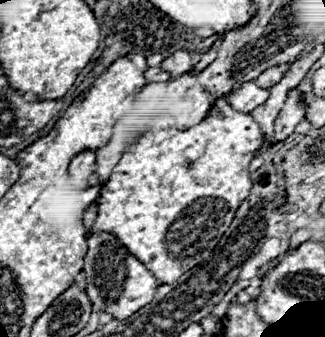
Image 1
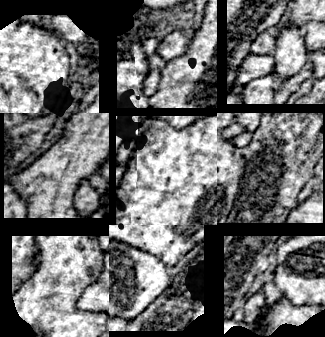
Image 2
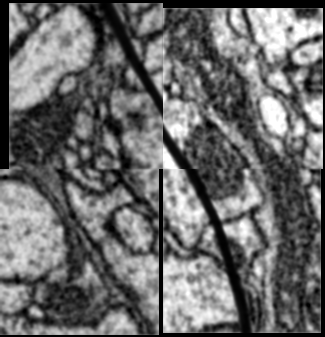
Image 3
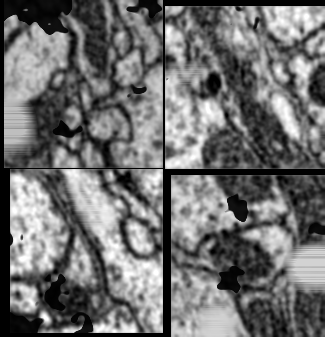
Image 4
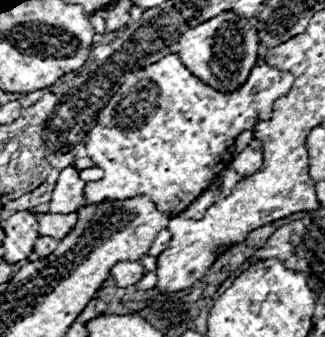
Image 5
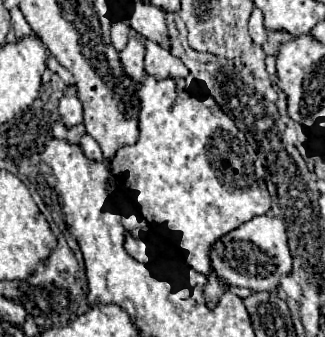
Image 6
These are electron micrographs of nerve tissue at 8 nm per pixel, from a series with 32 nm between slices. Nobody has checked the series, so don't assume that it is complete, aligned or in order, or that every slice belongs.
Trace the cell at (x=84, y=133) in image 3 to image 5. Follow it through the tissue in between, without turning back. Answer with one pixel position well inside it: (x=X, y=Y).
(x=124, y=273)

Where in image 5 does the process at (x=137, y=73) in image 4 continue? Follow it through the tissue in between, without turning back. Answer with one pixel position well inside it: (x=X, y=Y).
(x=49, y=223)

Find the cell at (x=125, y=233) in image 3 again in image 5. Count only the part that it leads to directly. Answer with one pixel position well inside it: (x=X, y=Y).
(x=246, y=162)

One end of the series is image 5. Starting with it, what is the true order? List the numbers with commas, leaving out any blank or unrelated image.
5, 2, 6, 1, 4, 3

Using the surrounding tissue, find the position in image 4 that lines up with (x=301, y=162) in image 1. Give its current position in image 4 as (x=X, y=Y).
(x=211, y=31)

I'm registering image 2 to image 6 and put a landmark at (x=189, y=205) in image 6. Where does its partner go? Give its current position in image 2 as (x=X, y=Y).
(x=153, y=205)

